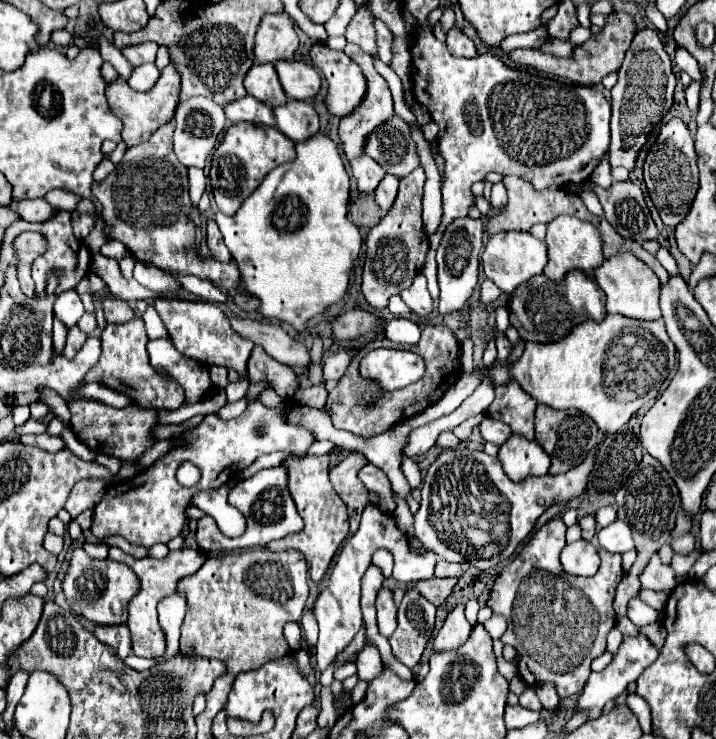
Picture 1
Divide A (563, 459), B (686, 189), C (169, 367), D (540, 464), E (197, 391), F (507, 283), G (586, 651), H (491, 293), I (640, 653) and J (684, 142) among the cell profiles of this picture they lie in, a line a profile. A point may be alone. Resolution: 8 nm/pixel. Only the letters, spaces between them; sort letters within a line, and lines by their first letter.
A
B J
C E
D
F
G
H
I

